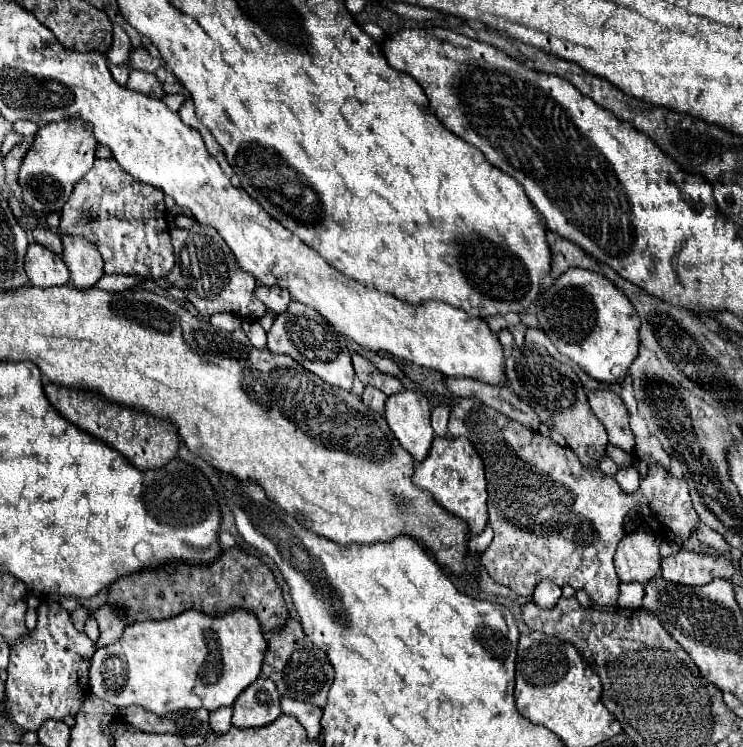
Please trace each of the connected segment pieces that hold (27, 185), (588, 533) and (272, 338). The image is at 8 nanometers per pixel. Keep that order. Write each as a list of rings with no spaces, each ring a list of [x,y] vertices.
[[[65,119],[63,123],[45,123],[39,127],[19,169],[21,201],[31,213],[59,213],[67,203],[75,183],[93,167],[97,141],[79,119]]]
[[[455,399],[449,417],[449,435],[467,437],[485,463],[485,475],[489,483],[489,525],[495,535],[487,553],[483,553],[479,561],[493,581],[513,589],[521,597],[531,597],[533,587],[541,579],[551,579],[559,587],[571,585],[575,591],[587,591],[591,601],[597,605],[617,605],[619,577],[615,573],[613,555],[619,539],[623,537],[623,519],[629,511],[653,511],[653,527],[657,531],[659,521],[667,519],[667,539],[677,543],[687,539],[699,525],[685,479],[673,477],[663,467],[653,467],[649,469],[647,477],[641,479],[641,493],[627,495],[619,489],[613,477],[603,475],[597,467],[583,467],[569,447],[561,447],[551,437],[543,437],[541,433],[503,417],[491,407],[479,403],[479,399]]]
[[[291,301],[287,311],[275,317],[271,331],[267,333],[267,349],[271,353],[291,355],[303,369],[311,371],[325,383],[351,391],[355,371],[353,371],[347,339],[345,335],[339,335],[339,331],[335,331],[335,327],[331,327],[331,323],[327,323],[327,319],[323,319],[323,315],[319,315],[315,309],[303,303]]]

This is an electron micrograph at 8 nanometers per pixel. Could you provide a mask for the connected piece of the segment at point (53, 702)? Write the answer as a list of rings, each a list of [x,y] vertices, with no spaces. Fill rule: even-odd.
[[[43,601],[39,611],[37,627],[29,633],[25,641],[19,641],[11,649],[11,663],[7,667],[7,709],[11,713],[11,719],[21,725],[27,731],[37,731],[47,719],[63,719],[65,715],[77,717],[81,701],[87,697],[89,691],[89,665],[91,657],[95,653],[95,643],[87,639],[87,635],[79,633],[73,623],[67,609],[63,609],[57,601]]]

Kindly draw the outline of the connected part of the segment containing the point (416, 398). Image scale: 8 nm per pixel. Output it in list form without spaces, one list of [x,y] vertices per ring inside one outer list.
[[[403,389],[385,401],[387,425],[395,439],[399,439],[401,447],[409,451],[417,463],[429,455],[429,447],[435,437],[429,417],[431,407],[421,391]]]

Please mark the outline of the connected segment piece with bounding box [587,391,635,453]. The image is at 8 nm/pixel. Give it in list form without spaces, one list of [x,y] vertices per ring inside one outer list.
[[[595,391],[595,393],[589,393],[587,397],[595,417],[607,429],[609,443],[615,447],[621,447],[625,453],[631,453],[635,441],[629,429],[629,413],[621,397],[613,391]]]

